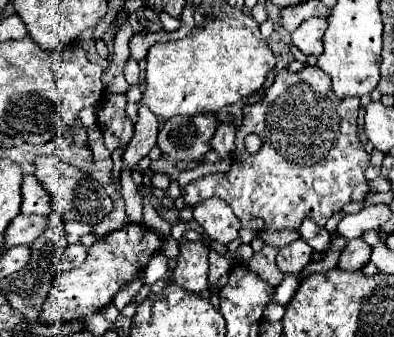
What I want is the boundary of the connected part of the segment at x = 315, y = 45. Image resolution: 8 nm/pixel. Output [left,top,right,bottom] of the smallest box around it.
[292,18,328,56]

